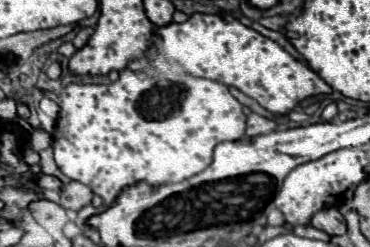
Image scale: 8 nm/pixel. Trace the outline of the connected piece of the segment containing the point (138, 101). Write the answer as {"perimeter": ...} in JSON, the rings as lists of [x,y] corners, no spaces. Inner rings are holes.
{"perimeter":[[[154,37],[154,47],[148,51],[152,65],[146,69],[148,77],[138,77],[130,69],[120,71],[120,79],[110,85],[78,85],[70,83],[60,93],[60,107],[64,121],[54,131],[52,149],[60,171],[74,181],[88,185],[96,195],[104,199],[104,205],[112,205],[122,187],[146,181],[152,185],[178,183],[208,167],[212,151],[220,141],[238,141],[244,137],[246,115],[242,105],[230,95],[228,87],[218,81],[200,79],[186,73],[180,65],[168,63],[156,49],[160,43]]]}

